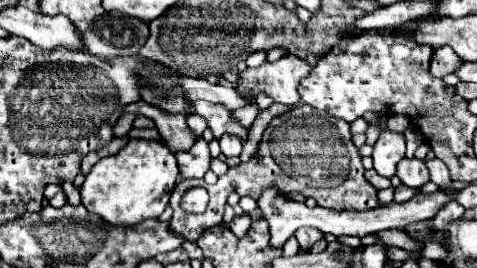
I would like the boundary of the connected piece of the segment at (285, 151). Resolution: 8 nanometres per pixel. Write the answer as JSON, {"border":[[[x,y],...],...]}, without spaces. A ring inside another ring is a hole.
{"border":[[[296,105],[292,111],[274,117],[262,135],[258,155],[254,155],[248,163],[230,167],[228,173],[220,175],[214,185],[206,185],[204,179],[180,181],[174,187],[172,197],[170,197],[170,207],[174,209],[174,217],[170,221],[170,231],[174,231],[174,235],[182,235],[182,239],[196,241],[204,229],[222,223],[224,205],[226,205],[228,193],[232,193],[232,191],[240,193],[240,197],[250,195],[252,199],[258,201],[258,197],[262,197],[262,193],[266,189],[276,187],[280,195],[296,191],[296,193],[302,193],[304,197],[316,199],[316,203],[320,207],[328,207],[328,209],[368,211],[368,209],[378,207],[376,189],[364,177],[362,159],[360,159],[358,149],[352,143],[350,125],[346,121],[340,121],[340,119],[328,115],[328,113],[312,109],[312,115],[308,115],[308,111],[302,113],[302,109],[312,109],[312,107]],[[194,181],[198,181],[198,185],[210,193],[208,209],[200,215],[184,213],[180,209],[182,193],[190,187],[196,187],[196,185],[192,185]]]}

